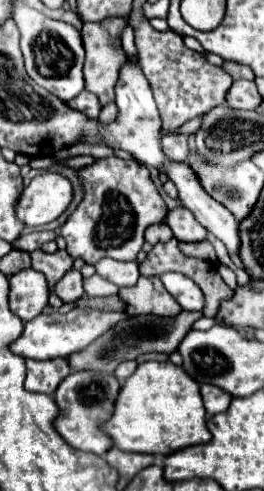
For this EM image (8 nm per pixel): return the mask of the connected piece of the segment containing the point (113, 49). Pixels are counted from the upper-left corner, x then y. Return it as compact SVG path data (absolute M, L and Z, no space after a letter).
M104 18L102 22L88 22L82 28L82 42L86 48L86 62L84 62L84 80L86 80L86 90L96 94L104 104L114 100L114 86L120 78L120 70L124 66L124 48L120 42L122 30L126 26L126 18Z

